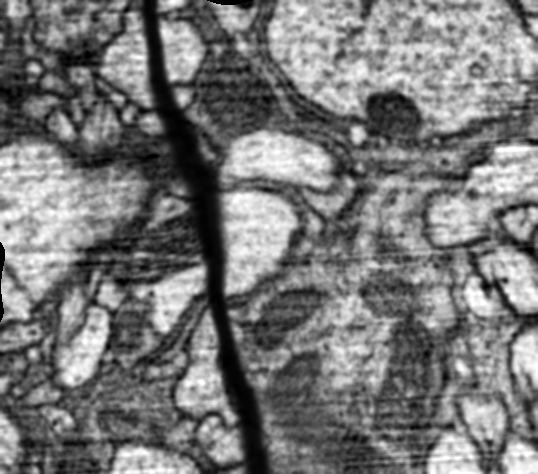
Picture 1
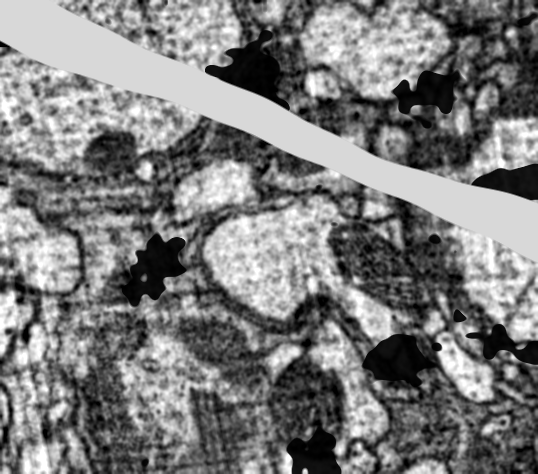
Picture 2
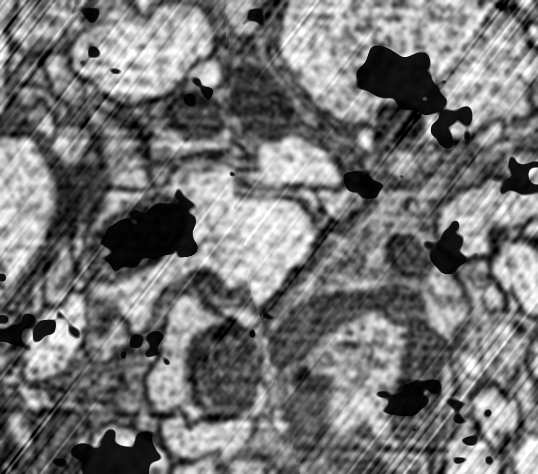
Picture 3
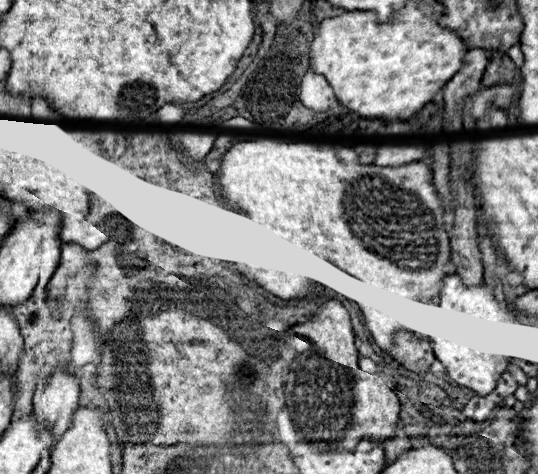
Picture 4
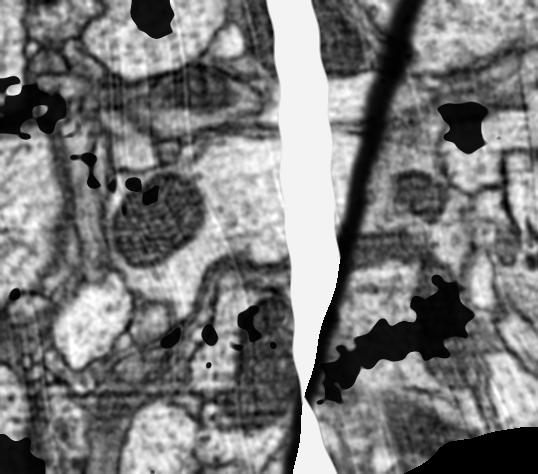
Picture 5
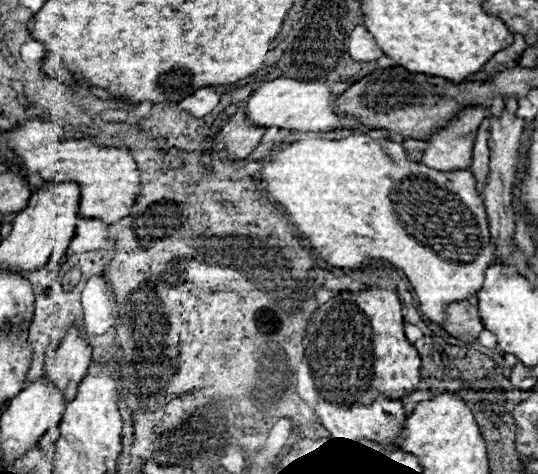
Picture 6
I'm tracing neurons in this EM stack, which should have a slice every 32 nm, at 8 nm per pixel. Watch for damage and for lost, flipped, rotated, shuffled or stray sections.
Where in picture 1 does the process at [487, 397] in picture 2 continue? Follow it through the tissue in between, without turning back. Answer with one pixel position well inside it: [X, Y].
[77, 363]

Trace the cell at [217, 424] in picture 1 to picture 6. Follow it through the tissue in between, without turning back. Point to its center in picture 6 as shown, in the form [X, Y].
[383, 424]

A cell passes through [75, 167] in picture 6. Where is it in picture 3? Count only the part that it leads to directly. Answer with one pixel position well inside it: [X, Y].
[466, 225]

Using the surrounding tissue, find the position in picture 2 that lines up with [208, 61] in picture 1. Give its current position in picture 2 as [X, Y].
[296, 50]

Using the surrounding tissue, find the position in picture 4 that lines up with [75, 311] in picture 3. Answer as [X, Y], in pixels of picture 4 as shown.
[452, 295]

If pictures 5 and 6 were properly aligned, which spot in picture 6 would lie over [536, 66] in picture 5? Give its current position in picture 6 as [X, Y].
[50, 98]

